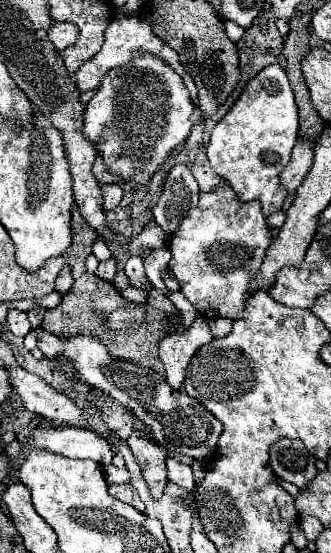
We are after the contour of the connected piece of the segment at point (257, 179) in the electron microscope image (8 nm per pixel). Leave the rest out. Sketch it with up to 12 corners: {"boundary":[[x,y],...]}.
{"boundary":[[280,65],[248,81],[212,129],[208,159],[264,215],[280,173],[298,107]]}

